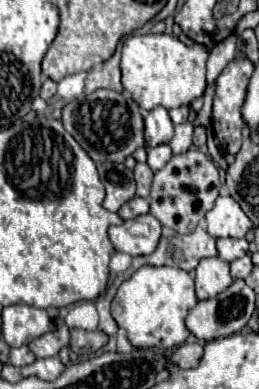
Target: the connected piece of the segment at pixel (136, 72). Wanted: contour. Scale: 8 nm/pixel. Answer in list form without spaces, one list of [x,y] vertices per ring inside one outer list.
[[[130,35],[122,47],[122,85],[132,99],[146,111],[154,107],[182,107],[204,95],[206,89],[206,61],[210,49],[206,45],[184,45],[174,35]]]

